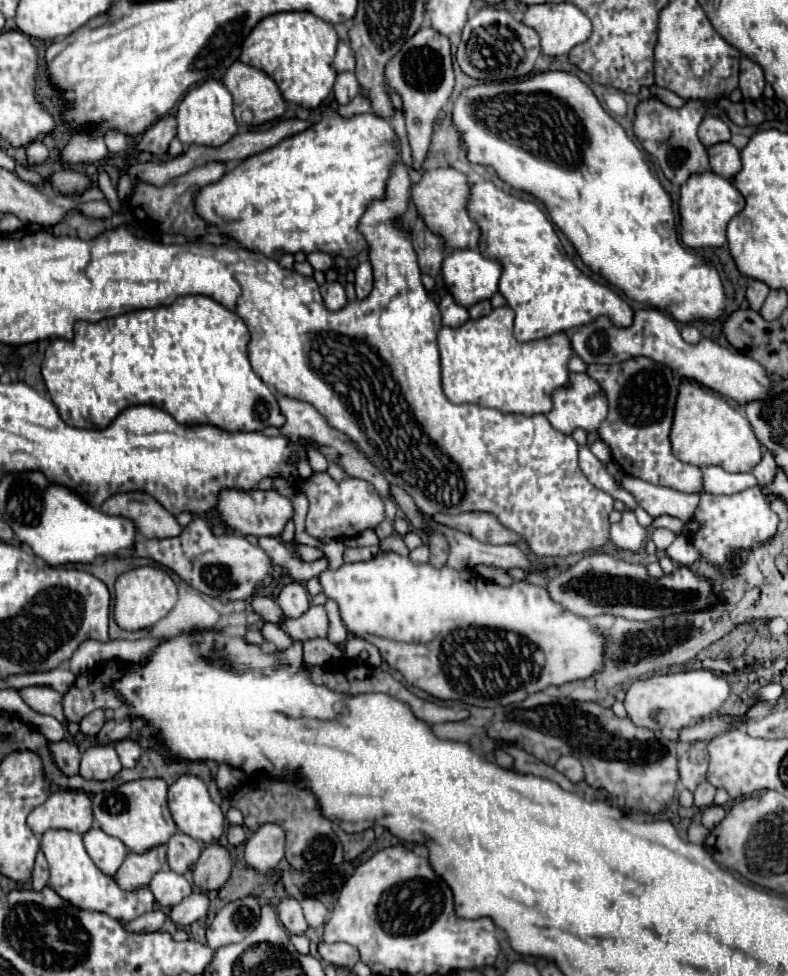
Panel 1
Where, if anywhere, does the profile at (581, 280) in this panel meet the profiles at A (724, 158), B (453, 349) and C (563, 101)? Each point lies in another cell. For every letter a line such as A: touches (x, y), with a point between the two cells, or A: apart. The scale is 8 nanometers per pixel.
A: apart
B: touches (533, 339)
C: touches (548, 215)

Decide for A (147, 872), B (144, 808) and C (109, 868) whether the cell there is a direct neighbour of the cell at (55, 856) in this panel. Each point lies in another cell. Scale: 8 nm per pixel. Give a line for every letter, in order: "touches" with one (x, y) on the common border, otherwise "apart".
A: touches (125, 889)
B: apart
C: touches (92, 859)

